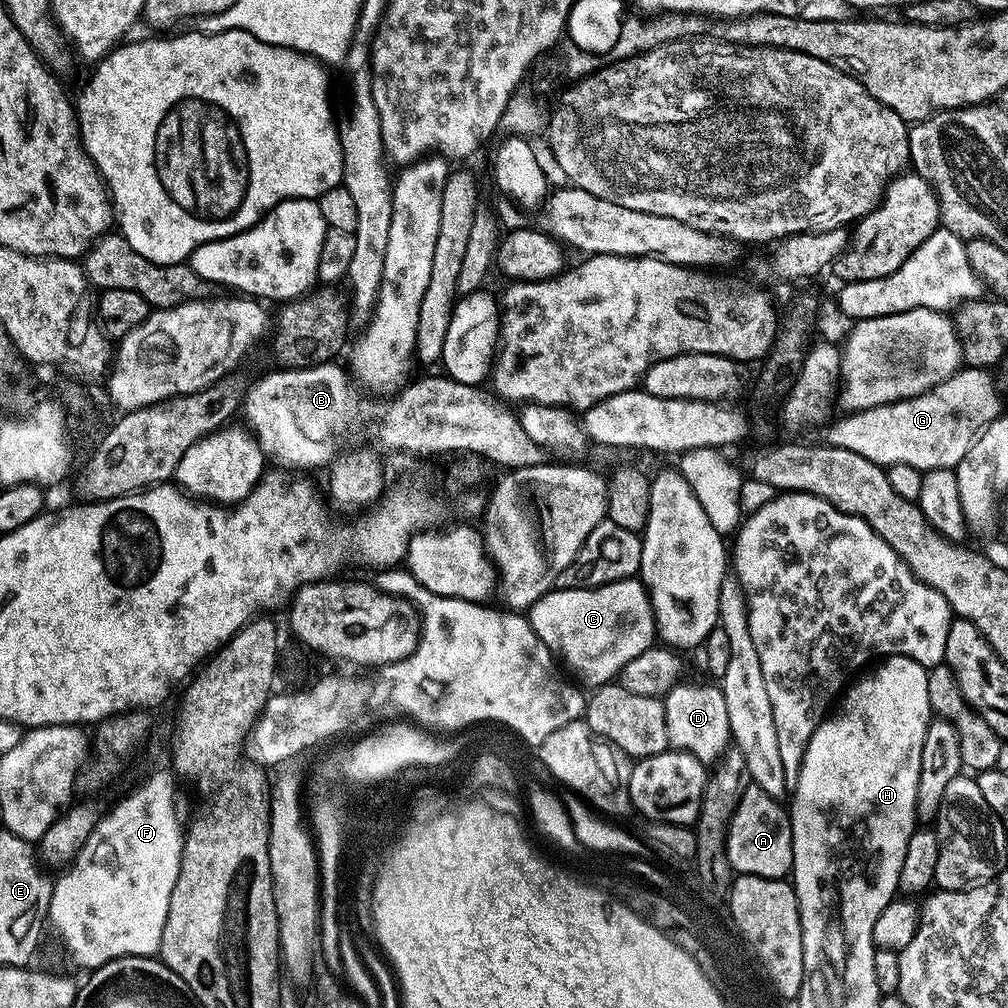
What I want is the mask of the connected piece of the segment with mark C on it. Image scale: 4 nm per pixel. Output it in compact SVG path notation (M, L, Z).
M636 578L597 588L556 588L538 598L526 615L553 657L561 656L591 686L615 681L626 662L634 662L657 639L648 592Z

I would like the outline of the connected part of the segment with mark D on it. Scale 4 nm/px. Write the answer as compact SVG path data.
M681 682L663 697L666 710L666 734L669 745L677 752L694 754L705 766L712 766L729 751L732 735L730 718L726 718L726 698L719 687Z

